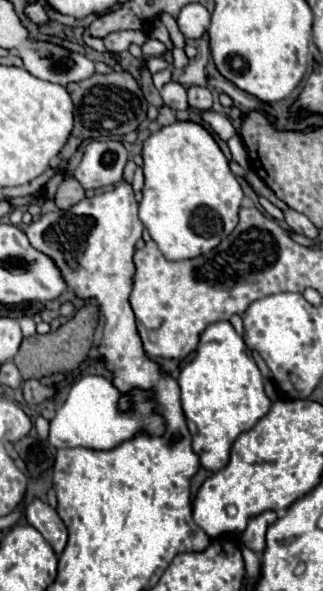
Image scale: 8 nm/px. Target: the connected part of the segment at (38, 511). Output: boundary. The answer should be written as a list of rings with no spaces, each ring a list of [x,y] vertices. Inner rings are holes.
[[[34,499],[30,505],[26,505],[24,515],[28,519],[28,525],[38,529],[42,533],[42,537],[52,545],[54,553],[60,555],[68,541],[68,529],[62,523],[62,519],[58,517],[56,509],[52,509],[48,503],[44,503],[40,499]]]

